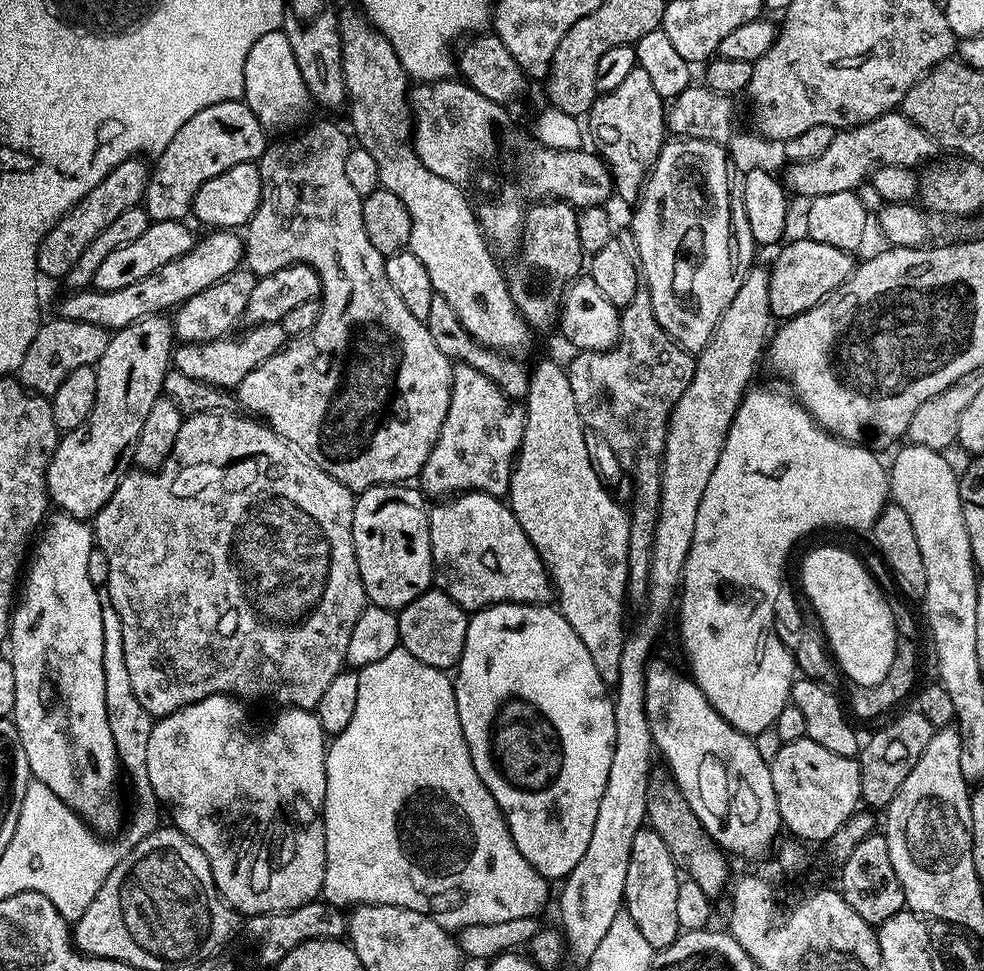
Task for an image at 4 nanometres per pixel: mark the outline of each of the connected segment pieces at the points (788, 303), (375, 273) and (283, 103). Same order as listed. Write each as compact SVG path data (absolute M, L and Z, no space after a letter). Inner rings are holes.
M807 238L787 244L779 249L781 252L769 271L769 310L780 322L810 311L815 304L821 304L829 294L847 282L854 271L852 252L843 252L840 248Z
M316 124L305 132L297 131L289 135L289 140L280 140L269 143L268 149L263 152L258 161L260 181L262 182L262 194L260 205L246 225L246 233L243 237L244 259L248 264L247 271L253 272L253 277L259 278L269 272L277 272L288 264L311 264L313 270L320 276L322 289L322 303L320 305L320 317L310 331L305 332L299 338L287 341L283 348L279 349L272 357L266 358L256 368L250 370L239 385L234 389L234 395L240 399L240 404L253 417L263 418L268 427L273 428L289 444L295 446L312 463L316 464L330 478L342 482L352 489L353 493L365 492L367 488L373 488L376 484L399 484L412 482L416 475L425 471L428 456L432 452L432 446L440 437L440 429L444 427L444 420L448 417L448 403L452 397L452 382L454 368L447 364L445 353L434 342L434 338L428 332L428 325L421 317L413 314L404 305L404 299L390 286L384 269L385 257L381 256L374 246L370 246L370 238L364 229L362 222L362 196L355 192L350 181L346 178L346 166L344 159L350 149L350 142L344 137L344 132L336 124Z
M282 30L267 32L262 38L256 39L254 46L247 52L244 63L243 99L260 124L269 131L288 132L295 129L309 106L312 106L312 99L301 71L298 70L293 48Z

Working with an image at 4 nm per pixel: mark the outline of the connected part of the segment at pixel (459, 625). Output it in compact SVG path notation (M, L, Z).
M429 590L423 592L414 602L410 602L398 612L398 634L400 647L405 648L418 662L426 662L426 666L434 666L441 670L455 669L460 662L460 655L466 642L469 613L454 598L445 592Z

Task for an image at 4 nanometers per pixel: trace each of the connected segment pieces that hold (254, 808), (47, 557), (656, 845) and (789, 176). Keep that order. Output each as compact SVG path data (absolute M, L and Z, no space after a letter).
M207 696L202 698L198 702L193 704L187 704L185 708L180 708L176 712L171 712L168 716L159 717L150 727L150 742L146 742L146 774L150 778L150 786L154 790L157 801L172 815L171 823L184 835L186 838L190 838L193 842L203 850L206 854L206 858L210 862L210 870L212 871L212 877L216 883L216 889L219 890L220 895L224 897L225 904L229 908L235 910L237 913L244 912L245 917L257 916L263 912L285 912L291 908L297 908L303 904L309 904L314 899L317 899L321 895L324 886L324 869L326 867L326 842L324 841L324 799L328 793L328 760L326 755L324 756L324 748L326 752L326 734L322 730L322 726L318 722L315 711L306 708L284 708L272 720L272 725L269 726L265 732L248 732L252 728L252 724L248 721L248 712L244 708L245 705L241 703L235 696Z
M67 514L54 516L52 525L50 520L43 529L44 537L42 532L35 541L26 579L12 614L10 659L14 670L14 706L10 719L18 730L22 750L26 750L31 779L50 786L50 790L97 833L108 834L104 832L112 832L120 824L120 792L116 783L122 777L122 769L114 746L114 726L108 720L106 706L102 626L105 605L96 593L99 592L97 584L90 582L90 574L86 574L86 562L94 547L94 532L83 520L75 520Z
M642 826L634 834L630 846L629 866L626 869L623 907L634 920L638 931L646 938L652 949L671 946L682 929L678 922L677 899L681 877L676 877L676 859L668 853L666 842L650 826Z
M893 110L856 128L837 131L826 150L818 154L818 158L789 163L782 180L789 193L797 192L803 198L851 192L866 180L870 165L895 165L915 169L916 164L923 165L931 161L935 152L938 152L936 141L926 135L914 121L906 118L903 112Z

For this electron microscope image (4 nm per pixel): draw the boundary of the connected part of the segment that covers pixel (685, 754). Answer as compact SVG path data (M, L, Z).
M657 658L645 670L645 714L655 751L665 760L661 761L671 772L698 822L725 853L735 857L764 852L771 846L772 839L774 844L781 835L779 832L782 832L770 764L758 754L753 737L730 726L730 722L726 722L722 714L710 706L706 694L702 694L695 680L681 672L675 672L670 665L663 664Z

